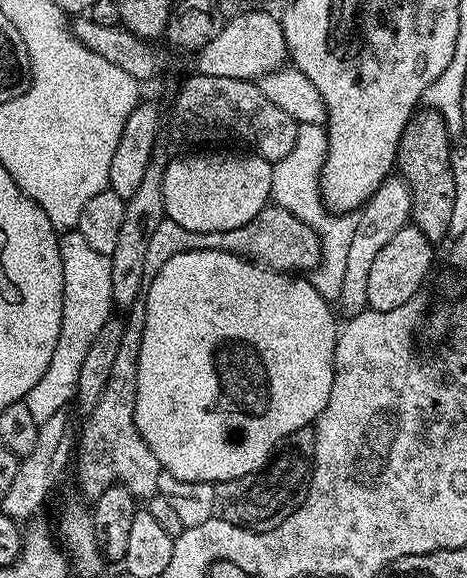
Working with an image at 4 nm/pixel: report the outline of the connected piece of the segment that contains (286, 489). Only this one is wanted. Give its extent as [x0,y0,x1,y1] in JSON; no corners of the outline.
[214,428,317,530]

